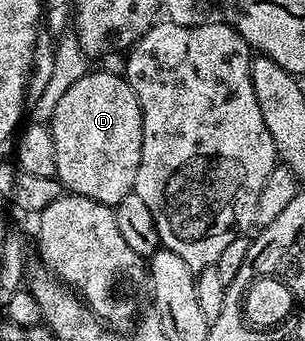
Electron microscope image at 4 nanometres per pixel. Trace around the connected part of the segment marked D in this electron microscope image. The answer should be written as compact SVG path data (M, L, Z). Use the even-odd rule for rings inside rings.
M88 71L61 97L48 124L56 143L56 176L62 182L63 190L111 207L134 192L136 167L140 167L142 150L142 112L125 76Z

